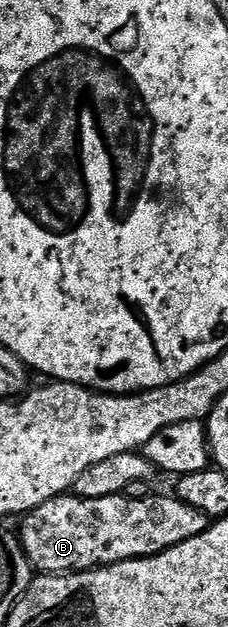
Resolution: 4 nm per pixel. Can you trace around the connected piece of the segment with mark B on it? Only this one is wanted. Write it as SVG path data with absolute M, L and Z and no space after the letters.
M63 494L25 513L21 517L20 539L31 569L38 574L91 572L94 568L106 568L109 564L119 564L125 560L158 556L172 546L180 546L180 542L188 542L188 538L196 538L196 534L204 534L204 530L212 523L211 517L188 506L183 500L178 499L177 495L142 497L134 495L123 494L82 500L73 494Z

